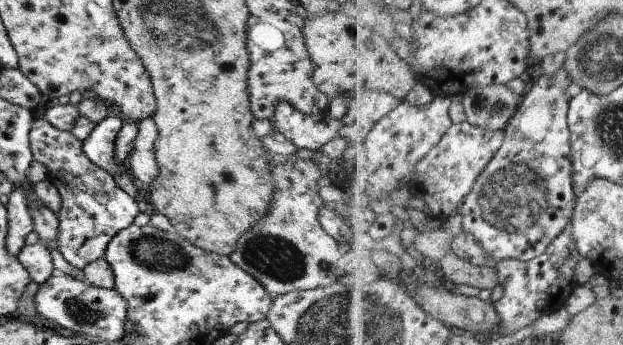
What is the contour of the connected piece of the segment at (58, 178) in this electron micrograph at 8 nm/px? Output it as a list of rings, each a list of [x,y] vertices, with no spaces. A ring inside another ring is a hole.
[[[38,104],[31,113],[30,128],[28,131],[29,149],[32,159],[45,166],[47,178],[56,187],[60,195],[60,206],[56,211],[57,237],[56,250],[63,259],[73,267],[82,269],[88,263],[104,257],[104,251],[109,240],[123,228],[131,225],[133,217],[139,213],[137,199],[125,194],[106,171],[93,165],[81,151],[81,142],[71,135],[71,132],[55,129],[42,115],[43,105]]]

